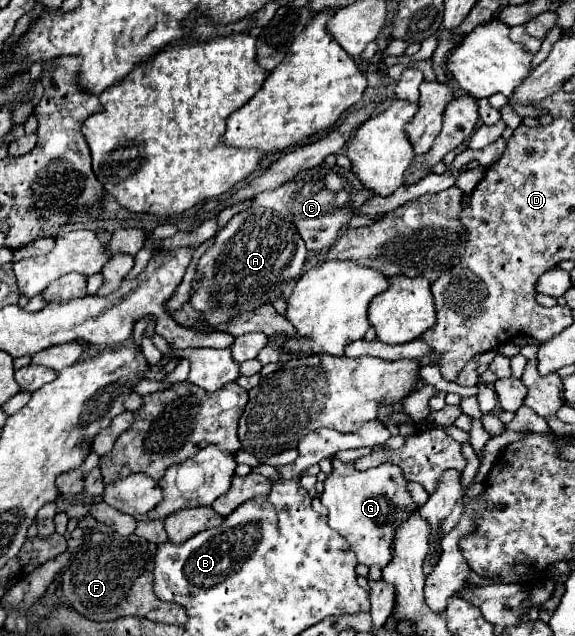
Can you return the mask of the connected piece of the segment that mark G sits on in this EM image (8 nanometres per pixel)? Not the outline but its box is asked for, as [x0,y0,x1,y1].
[319,459,419,567]

